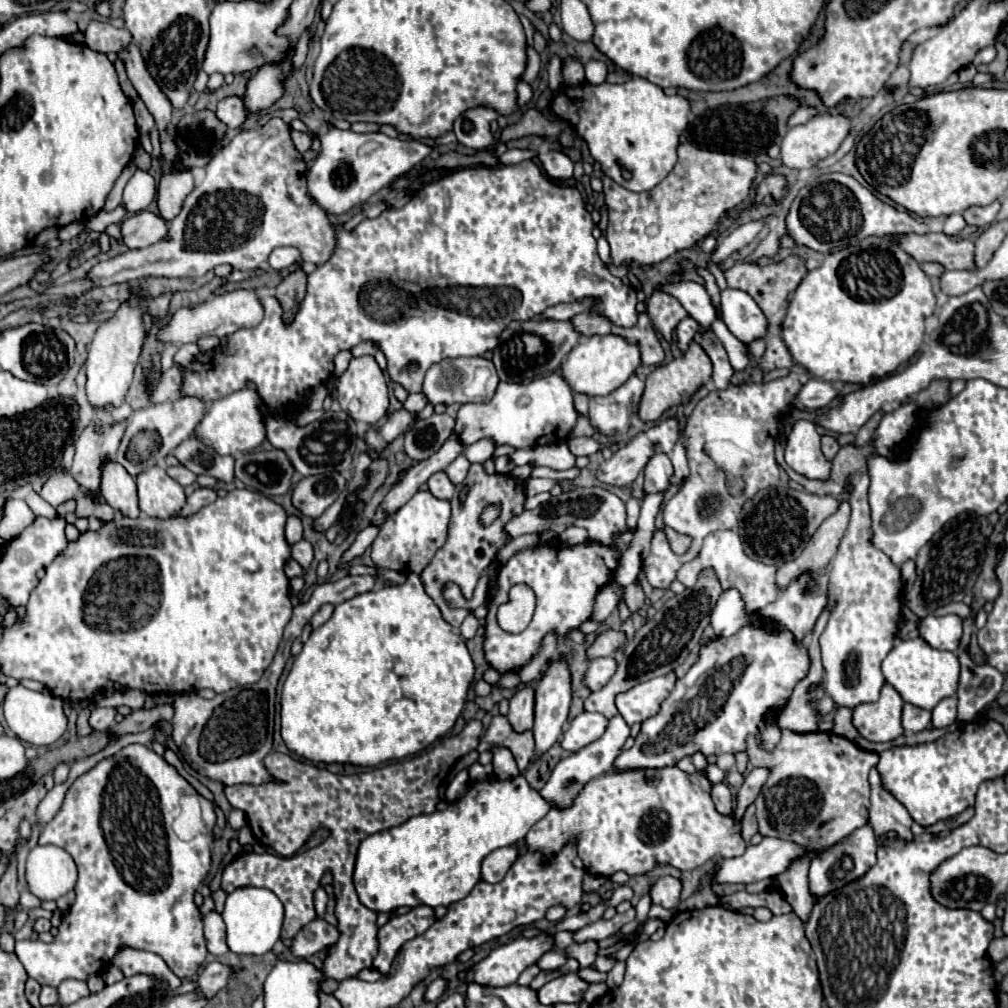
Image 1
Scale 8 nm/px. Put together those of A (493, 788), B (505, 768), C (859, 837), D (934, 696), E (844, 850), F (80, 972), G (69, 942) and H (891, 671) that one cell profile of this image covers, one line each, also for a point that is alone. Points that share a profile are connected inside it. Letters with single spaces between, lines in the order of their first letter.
A
B
C E
D H
F G

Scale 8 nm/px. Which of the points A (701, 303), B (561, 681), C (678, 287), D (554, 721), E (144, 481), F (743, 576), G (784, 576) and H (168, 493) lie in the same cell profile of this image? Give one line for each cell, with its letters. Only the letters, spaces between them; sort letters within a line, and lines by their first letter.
A C
B D
E H
F
G

